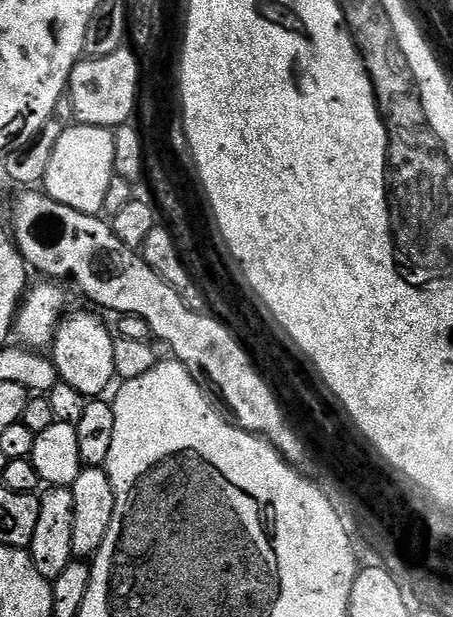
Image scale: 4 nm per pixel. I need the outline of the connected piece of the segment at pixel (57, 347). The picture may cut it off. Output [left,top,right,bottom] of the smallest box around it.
[52,311,116,397]

